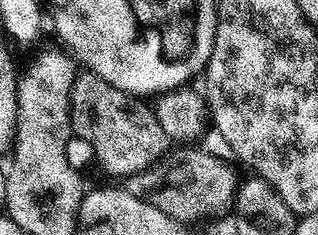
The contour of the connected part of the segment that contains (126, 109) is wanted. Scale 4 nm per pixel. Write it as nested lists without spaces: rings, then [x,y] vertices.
[[[91,72],[77,73],[72,85],[72,129],[75,137],[88,142],[89,148],[96,153],[97,164],[106,173],[113,174],[114,177],[121,178],[121,180],[127,180],[133,174],[141,174],[144,170],[153,169],[157,165],[155,162],[160,157],[163,159],[170,150],[168,137],[166,132],[162,132],[162,124],[158,124],[155,109],[149,103],[147,106],[144,102],[147,101],[143,97],[114,88],[114,84],[102,80],[97,74]]]

